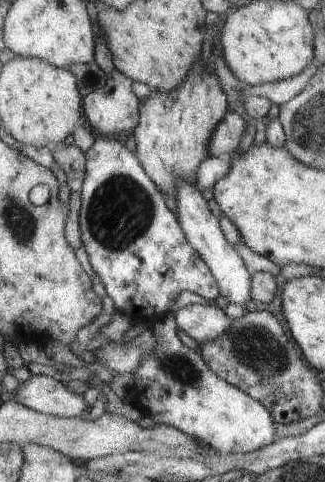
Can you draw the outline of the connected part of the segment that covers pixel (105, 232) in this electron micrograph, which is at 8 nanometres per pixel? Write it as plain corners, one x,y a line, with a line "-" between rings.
104,136
90,146
85,152
87,166
81,189
79,222
83,246
108,296
116,304
117,310
134,322
155,322
164,318
172,301
185,291
215,302
221,296
216,278
186,239
177,216
166,206
162,193
157,190
135,154
130,152
124,143
123,138

